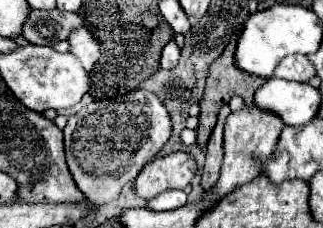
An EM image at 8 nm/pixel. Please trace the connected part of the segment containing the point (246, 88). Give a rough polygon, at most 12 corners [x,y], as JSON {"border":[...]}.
{"border":[[234,35],[210,65],[200,101],[198,145],[204,147],[222,105],[240,95],[250,105],[266,79],[232,67]]}

